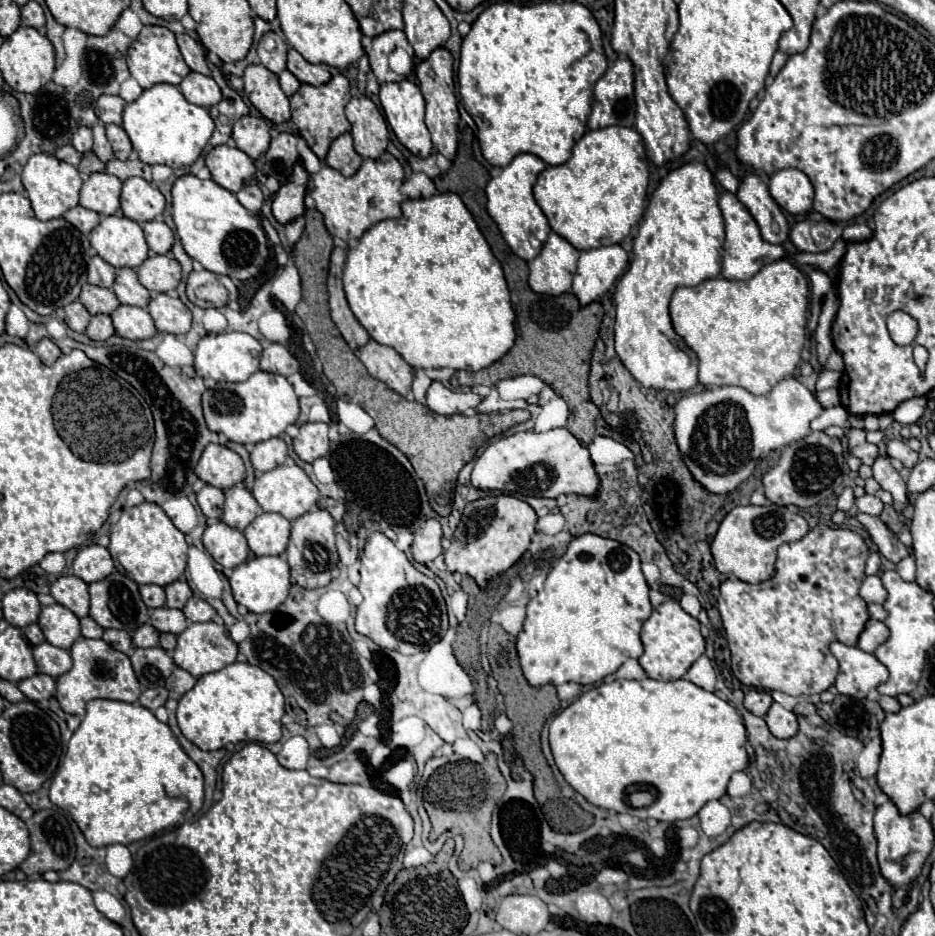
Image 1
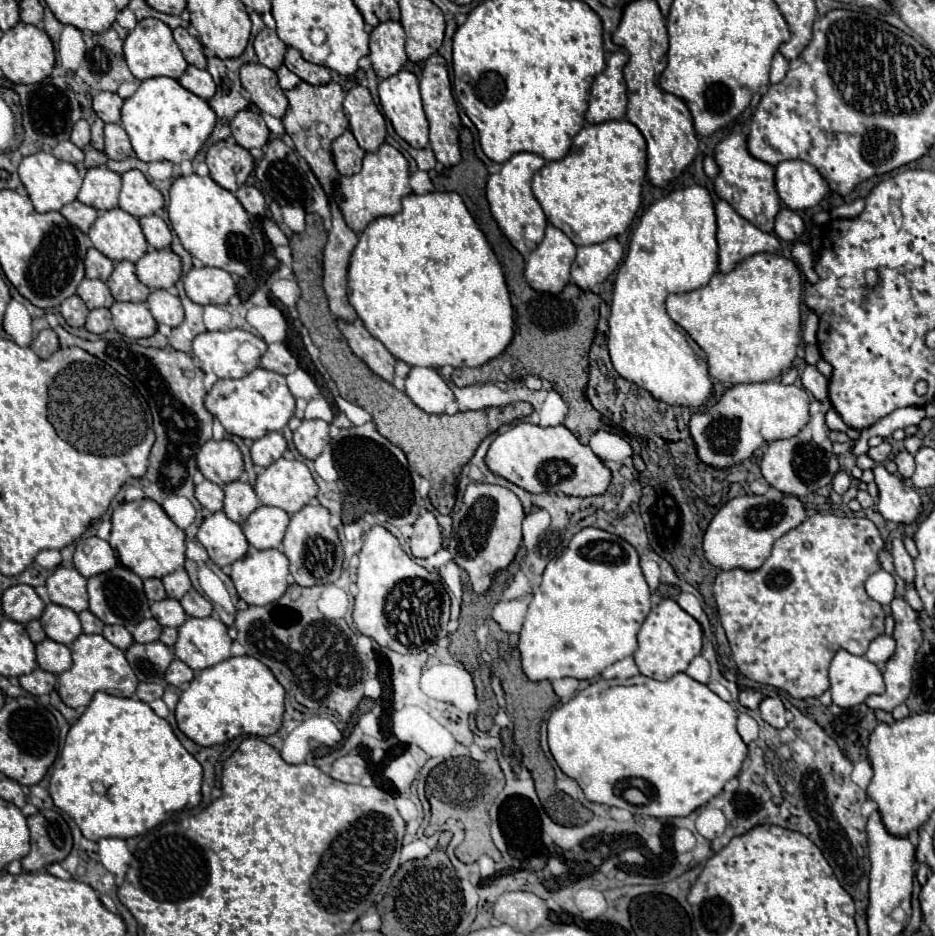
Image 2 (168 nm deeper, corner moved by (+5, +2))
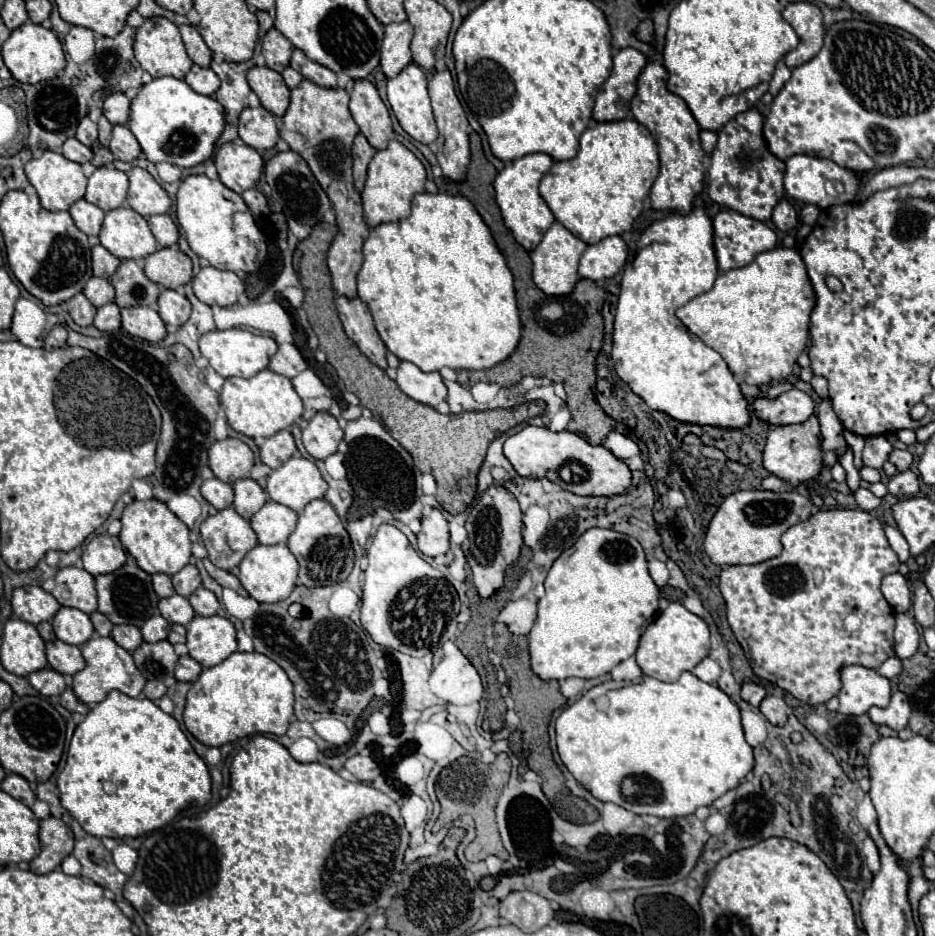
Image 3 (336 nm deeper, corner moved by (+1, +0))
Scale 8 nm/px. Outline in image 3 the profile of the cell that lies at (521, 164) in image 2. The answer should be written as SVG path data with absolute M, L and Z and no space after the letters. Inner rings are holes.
M531 153L531 155L525 155L521 159L511 161L511 165L507 165L497 175L497 179L493 181L495 201L497 201L499 209L501 209L505 227L511 229L511 233L517 239L517 243L523 245L527 251L531 251L533 247L537 247L537 243L541 243L543 233L555 221L551 209L547 207L547 203L541 199L541 195L537 191L541 177L551 169L551 165L553 165L553 159L549 155L545 155L545 153Z

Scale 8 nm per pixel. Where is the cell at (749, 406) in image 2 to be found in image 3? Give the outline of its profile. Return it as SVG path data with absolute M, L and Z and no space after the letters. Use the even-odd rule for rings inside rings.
M791 389L775 399L771 397L759 399L755 411L761 421L765 421L771 427L777 427L777 423L789 423L789 425L805 423L805 419L813 415L815 405L807 393L799 389Z

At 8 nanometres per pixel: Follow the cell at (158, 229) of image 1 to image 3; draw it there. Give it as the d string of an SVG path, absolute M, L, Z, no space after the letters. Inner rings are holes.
M153 215L147 219L147 223L149 223L149 229L161 247L173 247L177 243L179 231L169 215Z

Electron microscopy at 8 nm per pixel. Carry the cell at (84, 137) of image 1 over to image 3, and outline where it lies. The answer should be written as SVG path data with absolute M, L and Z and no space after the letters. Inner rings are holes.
M89 117L81 119L79 127L77 127L77 135L75 135L83 145L91 147L97 141L97 123L93 123Z

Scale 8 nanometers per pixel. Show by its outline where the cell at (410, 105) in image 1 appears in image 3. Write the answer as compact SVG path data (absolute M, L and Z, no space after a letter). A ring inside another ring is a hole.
M409 63L397 77L387 81L387 99L405 133L425 145L437 139L427 79L415 63Z

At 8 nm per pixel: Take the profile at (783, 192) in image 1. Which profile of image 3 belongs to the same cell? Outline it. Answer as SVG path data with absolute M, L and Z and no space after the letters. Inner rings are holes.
M793 155L785 161L785 165L787 165L787 169L785 169L787 197L801 201L801 203L815 205L819 209L833 207L837 203L851 203L859 189L859 177L853 171L839 167L829 159L819 159L819 157L809 157L809 155ZM831 185L835 187L835 191L829 189Z

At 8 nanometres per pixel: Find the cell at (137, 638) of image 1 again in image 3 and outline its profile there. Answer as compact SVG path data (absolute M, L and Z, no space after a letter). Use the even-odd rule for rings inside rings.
M153 615L151 619L145 621L145 625L141 627L141 635L147 643L157 643L157 641L163 641L167 639L171 631L171 623L167 623L161 615Z

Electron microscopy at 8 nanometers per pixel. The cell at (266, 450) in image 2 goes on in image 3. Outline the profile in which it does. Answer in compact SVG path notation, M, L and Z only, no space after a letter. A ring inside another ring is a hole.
M279 431L273 437L267 437L263 445L259 447L259 457L265 465L271 469L281 467L291 455L295 455L297 447L293 441L293 435L289 431Z

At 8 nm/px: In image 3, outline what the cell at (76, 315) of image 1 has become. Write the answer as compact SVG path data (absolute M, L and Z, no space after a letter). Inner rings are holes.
M77 293L73 299L69 299L67 303L67 313L71 315L71 319L79 325L79 327L89 327L93 323L95 317L95 307L87 301L87 297L83 293Z

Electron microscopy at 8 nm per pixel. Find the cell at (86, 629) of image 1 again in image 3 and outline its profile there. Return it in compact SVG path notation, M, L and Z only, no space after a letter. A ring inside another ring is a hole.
M95 611L95 613L91 613L89 617L91 617L91 621L93 621L93 627L95 627L95 633L97 633L97 635L101 635L101 637L111 635L113 623L109 623L109 619L107 619L105 615L101 615L101 613Z

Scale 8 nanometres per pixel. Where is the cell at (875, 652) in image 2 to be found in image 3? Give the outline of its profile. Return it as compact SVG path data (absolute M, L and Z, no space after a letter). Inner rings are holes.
M891 655L891 657L889 657L885 663L881 663L881 667L877 669L877 673L883 675L883 677L887 677L887 679L895 677L899 671L901 671L901 661L899 661L897 655Z

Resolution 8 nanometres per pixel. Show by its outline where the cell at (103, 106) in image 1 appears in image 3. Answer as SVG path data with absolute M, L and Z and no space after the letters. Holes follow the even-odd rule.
M111 93L103 103L103 115L113 125L125 125L129 117L129 99L123 93Z

